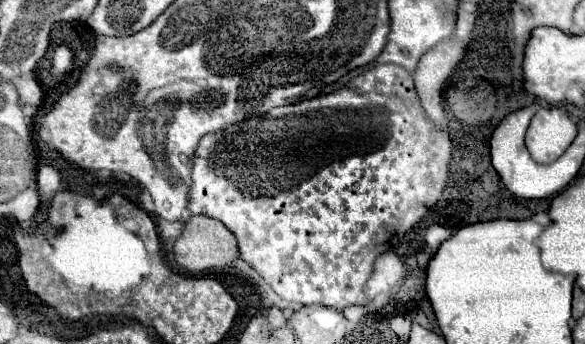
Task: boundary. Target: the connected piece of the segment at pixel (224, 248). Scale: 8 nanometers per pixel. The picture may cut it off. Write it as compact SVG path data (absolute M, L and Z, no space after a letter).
M194 215L186 221L186 229L174 245L174 257L190 273L220 271L220 269L230 267L234 261L238 261L238 241L224 223L210 219L210 217Z

